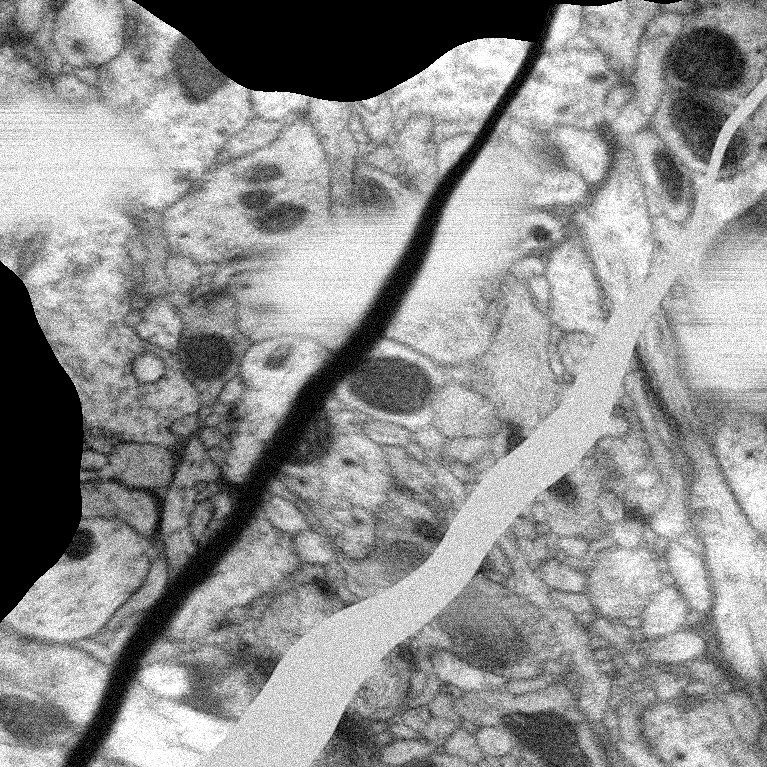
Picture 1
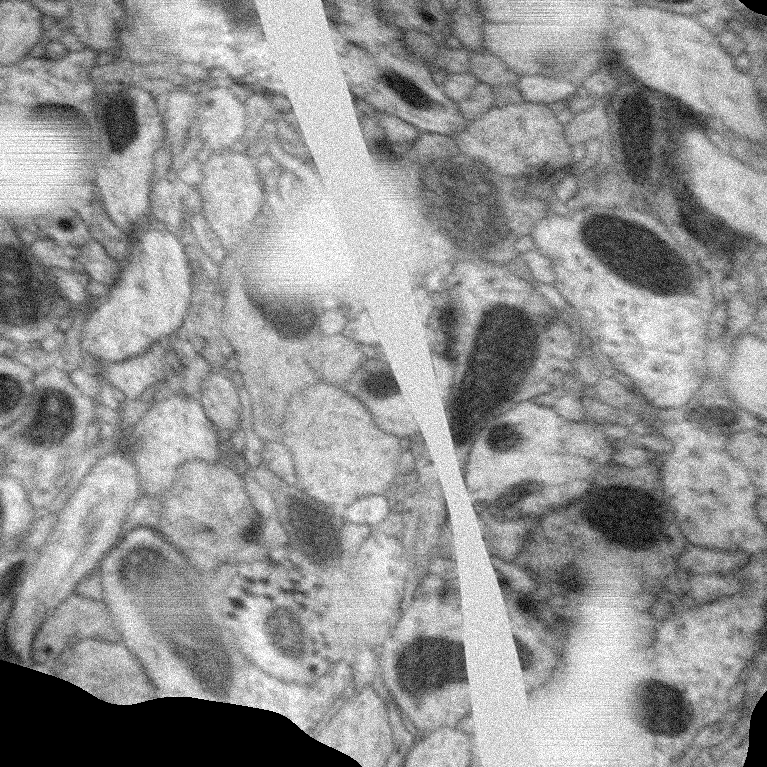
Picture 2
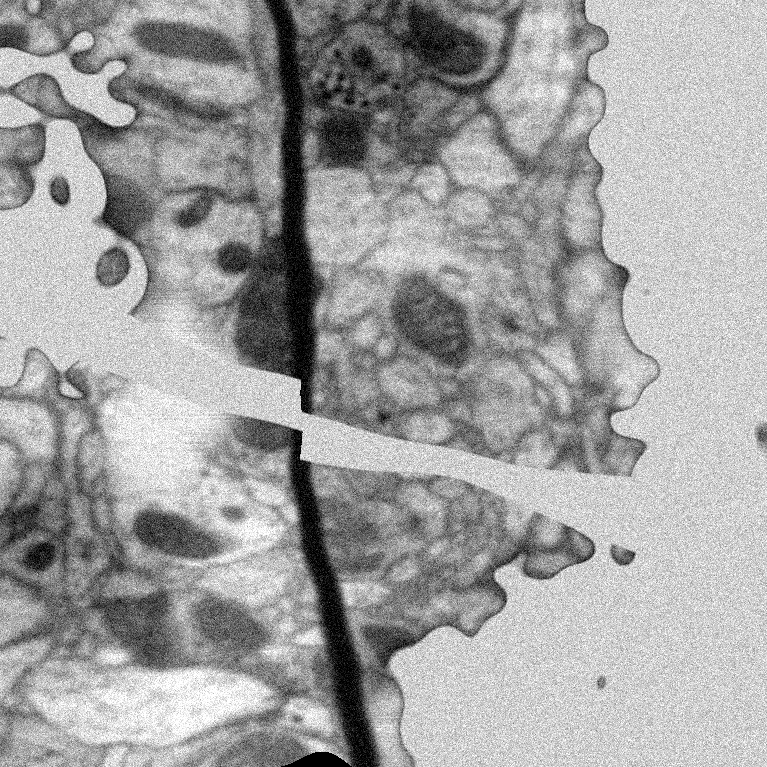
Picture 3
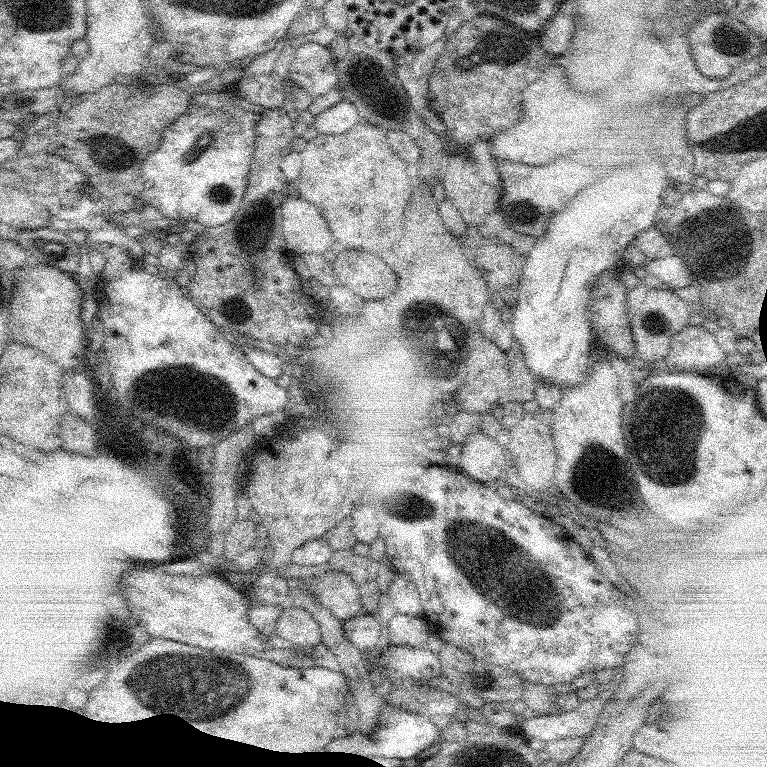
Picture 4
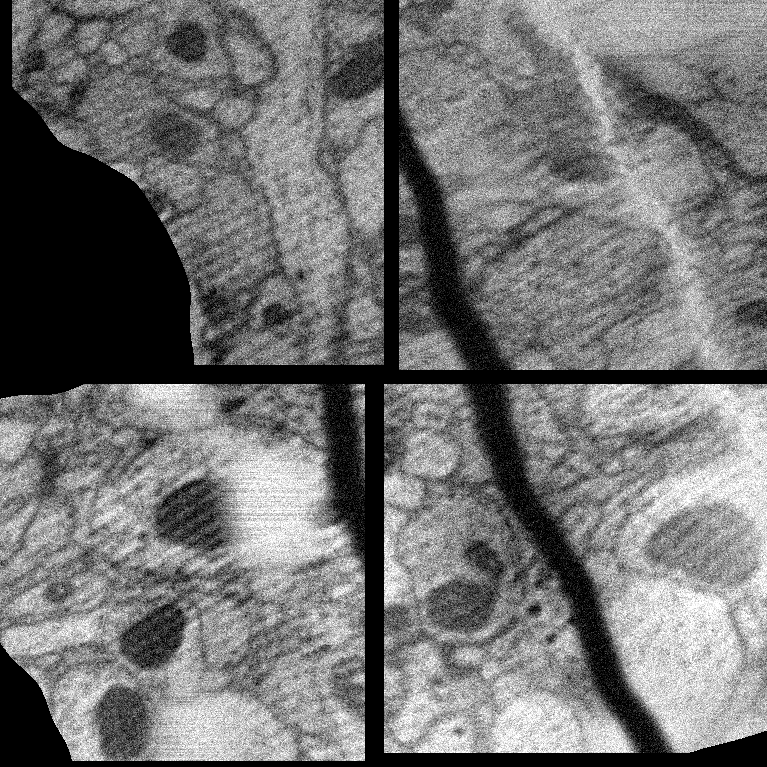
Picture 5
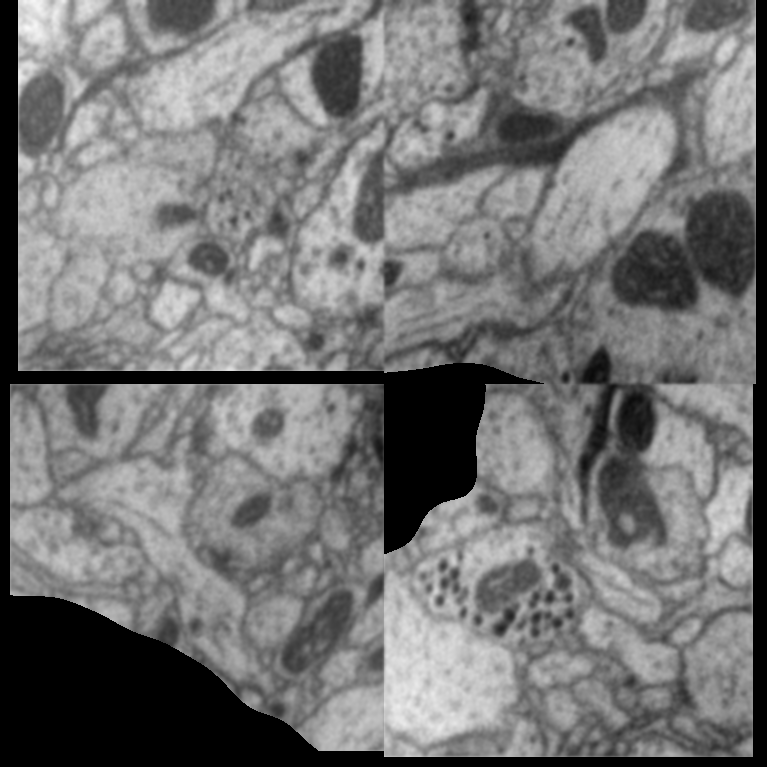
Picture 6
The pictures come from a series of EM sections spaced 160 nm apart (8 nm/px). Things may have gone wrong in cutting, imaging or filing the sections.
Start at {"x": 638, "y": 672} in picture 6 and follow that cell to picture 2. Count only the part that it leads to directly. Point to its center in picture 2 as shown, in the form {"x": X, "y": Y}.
{"x": 372, "y": 509}

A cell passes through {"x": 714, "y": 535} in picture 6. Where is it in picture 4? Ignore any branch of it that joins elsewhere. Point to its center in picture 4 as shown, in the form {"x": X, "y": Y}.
{"x": 530, "y": 196}

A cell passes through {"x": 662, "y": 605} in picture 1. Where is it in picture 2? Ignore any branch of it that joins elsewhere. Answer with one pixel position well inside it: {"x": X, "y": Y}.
{"x": 222, "y": 119}

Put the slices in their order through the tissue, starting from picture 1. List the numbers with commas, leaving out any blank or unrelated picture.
1, 3, 2, 4, 5, 6

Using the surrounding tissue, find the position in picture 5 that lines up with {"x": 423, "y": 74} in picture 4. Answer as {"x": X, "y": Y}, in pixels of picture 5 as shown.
{"x": 515, "y": 534}

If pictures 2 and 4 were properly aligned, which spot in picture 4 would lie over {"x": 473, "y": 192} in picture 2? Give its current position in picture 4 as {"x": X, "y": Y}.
{"x": 332, "y": 422}

